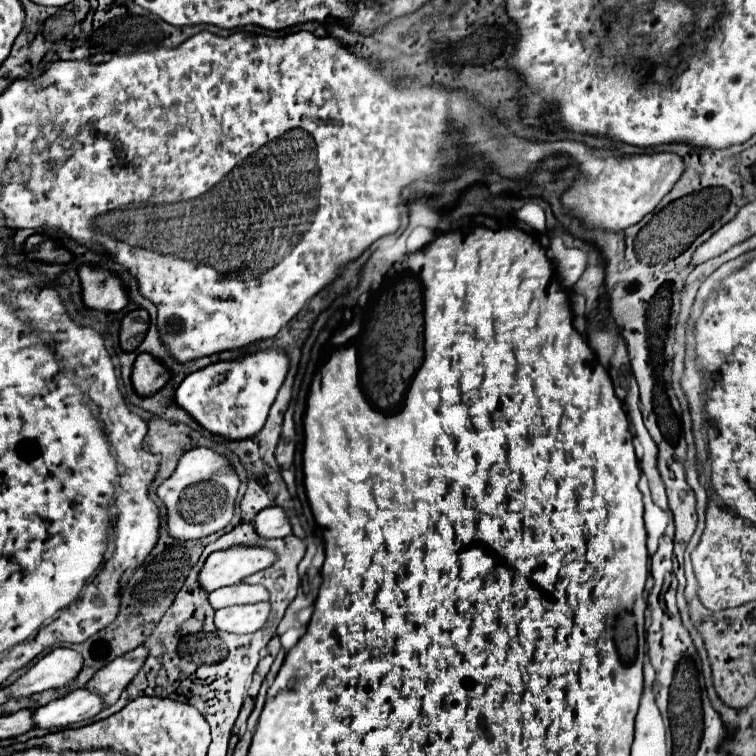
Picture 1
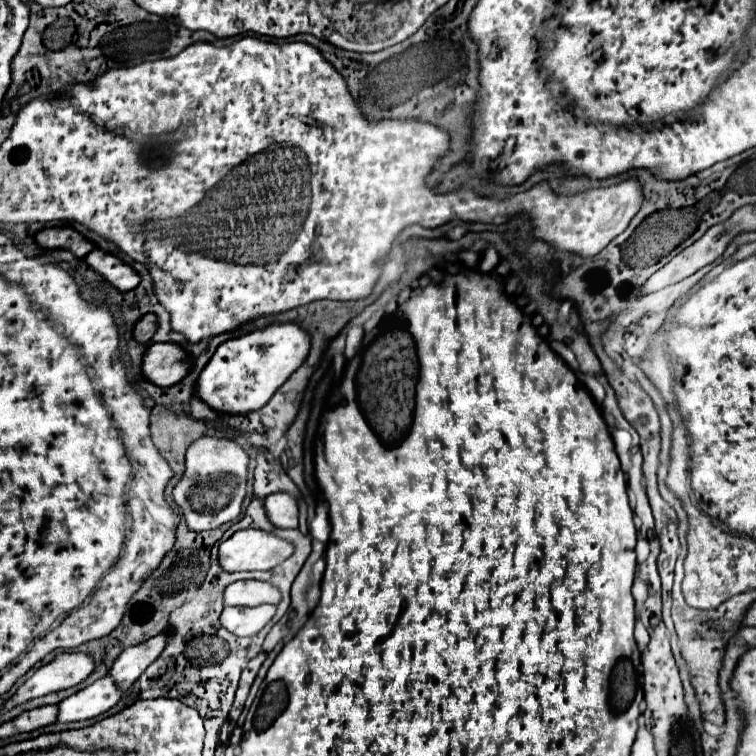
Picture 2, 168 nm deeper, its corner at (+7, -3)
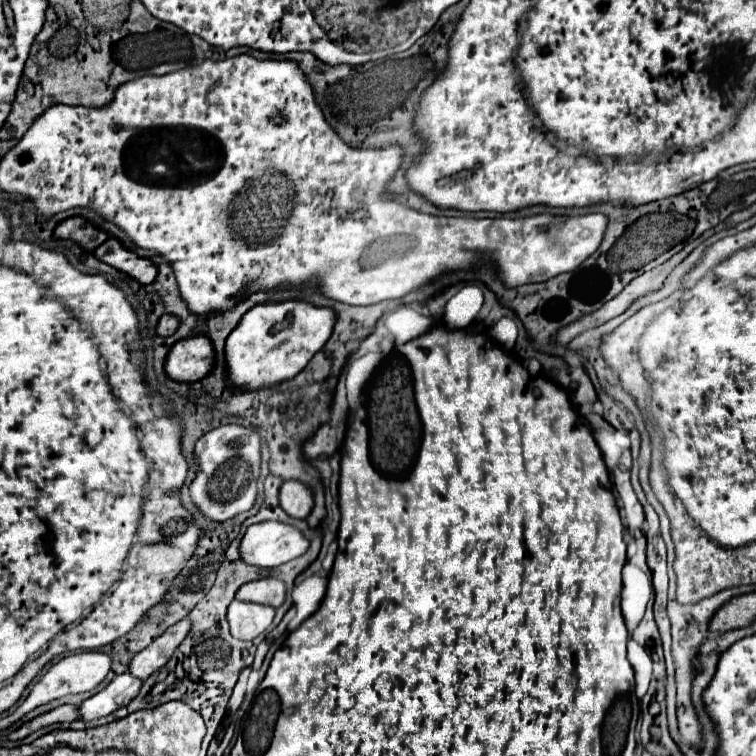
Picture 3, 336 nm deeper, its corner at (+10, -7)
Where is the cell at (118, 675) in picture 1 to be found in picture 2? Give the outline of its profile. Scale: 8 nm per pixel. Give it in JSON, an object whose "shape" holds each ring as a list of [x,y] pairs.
{"shape":[[[161,633],[141,645],[127,647],[127,651],[123,651],[115,659],[107,675],[115,679],[115,685],[119,687],[119,691],[127,691],[139,679],[139,675],[161,655],[165,643],[167,643],[167,635]]]}

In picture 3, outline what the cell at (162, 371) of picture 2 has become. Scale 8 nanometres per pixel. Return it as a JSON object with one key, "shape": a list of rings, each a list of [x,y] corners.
{"shape":[[[204,335],[178,341],[166,359],[166,373],[170,379],[194,383],[204,379],[214,367],[214,347]]]}

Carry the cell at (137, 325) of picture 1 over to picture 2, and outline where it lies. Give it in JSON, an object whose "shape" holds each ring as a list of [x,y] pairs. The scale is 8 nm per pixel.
{"shape":[[[147,313],[147,315],[143,315],[143,317],[135,323],[135,327],[133,327],[133,339],[135,339],[137,343],[145,345],[145,343],[151,341],[151,337],[153,337],[155,331],[157,331],[157,319],[155,319],[153,313]]]}

